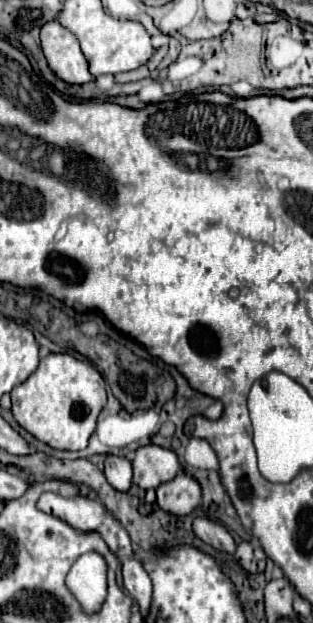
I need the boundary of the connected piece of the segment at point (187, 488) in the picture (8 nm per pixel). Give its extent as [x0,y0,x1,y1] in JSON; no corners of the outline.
[157,475,201,517]

